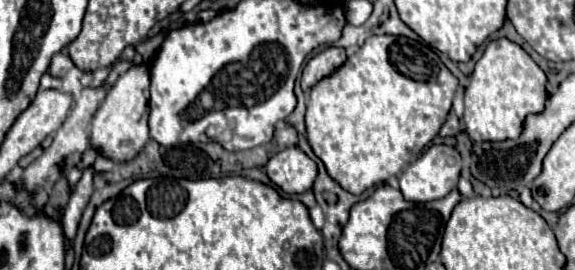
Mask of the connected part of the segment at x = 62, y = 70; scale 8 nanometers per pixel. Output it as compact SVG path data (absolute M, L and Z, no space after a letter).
M59 52L59 54L55 54L55 56L53 56L51 66L49 66L49 72L51 72L53 76L63 78L71 68L73 68L73 60L71 60L69 56L65 56L63 52Z

